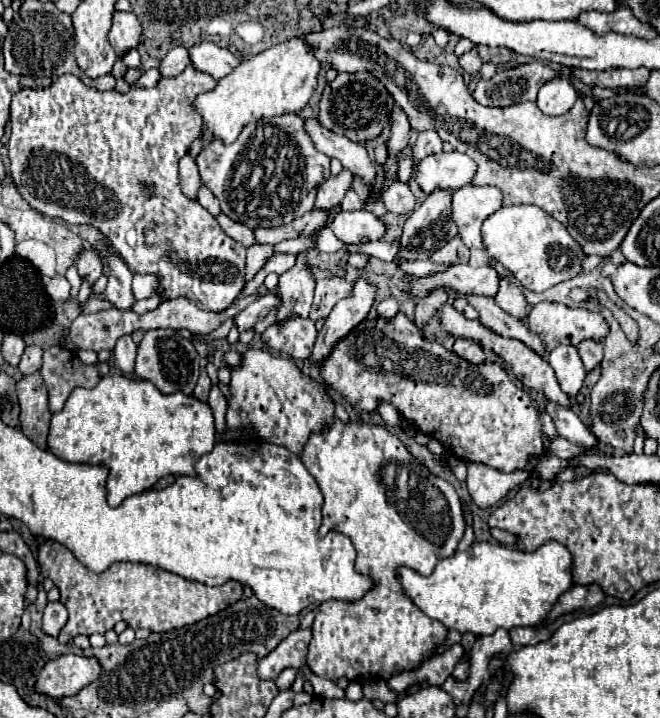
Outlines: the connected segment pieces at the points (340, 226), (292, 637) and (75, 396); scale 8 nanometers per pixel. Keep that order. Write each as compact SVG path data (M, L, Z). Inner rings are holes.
M361 208L355 212L339 212L331 224L331 230L345 244L365 244L381 240L387 234L389 224L373 212Z
M299 628L291 632L273 652L259 660L259 676L263 676L263 680L275 680L285 668L299 670L305 664L309 642L311 628Z
M105 376L91 390L71 392L65 408L51 418L47 446L61 460L109 468L107 504L115 508L167 474L195 476L195 462L215 446L213 412L183 392L161 394L147 380Z

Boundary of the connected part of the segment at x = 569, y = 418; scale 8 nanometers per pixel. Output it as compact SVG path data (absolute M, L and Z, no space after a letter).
M545 400L545 412L553 418L559 436L581 444L585 448L595 448L597 446L597 438L585 428L585 424L577 418L577 414L569 408L563 408L551 400Z

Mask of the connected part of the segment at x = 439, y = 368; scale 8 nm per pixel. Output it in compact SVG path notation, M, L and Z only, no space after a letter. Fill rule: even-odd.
M397 314L391 320L363 320L359 328L351 330L343 340L339 340L335 352L331 352L331 356L323 360L319 368L325 382L339 390L341 396L347 398L357 410L373 412L381 400L387 400L403 418L413 422L431 438L437 438L461 460L481 462L501 472L515 472L523 470L529 460L545 454L539 408L523 388L509 380L503 366L493 362L471 364L455 356L455 352L445 350L439 342L425 340L405 314Z

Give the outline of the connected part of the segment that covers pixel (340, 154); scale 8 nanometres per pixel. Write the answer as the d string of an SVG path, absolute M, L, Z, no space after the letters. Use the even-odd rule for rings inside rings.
M305 120L305 128L319 152L327 154L329 158L337 158L343 164L343 168L357 174L369 190L375 188L377 166L369 158L363 144L351 142L335 132L327 132L327 128L323 128L317 120Z

